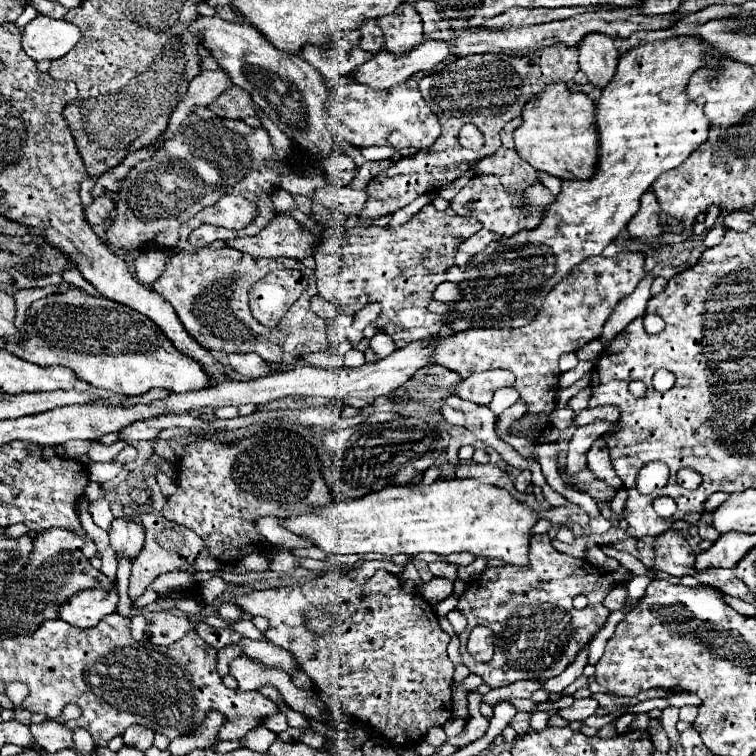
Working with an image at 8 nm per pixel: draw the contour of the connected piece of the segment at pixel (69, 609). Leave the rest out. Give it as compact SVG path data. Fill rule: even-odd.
M103 588L83 590L75 594L69 602L65 602L59 610L59 618L77 626L77 628L91 628L103 616L115 612L117 608L117 594L105 592Z

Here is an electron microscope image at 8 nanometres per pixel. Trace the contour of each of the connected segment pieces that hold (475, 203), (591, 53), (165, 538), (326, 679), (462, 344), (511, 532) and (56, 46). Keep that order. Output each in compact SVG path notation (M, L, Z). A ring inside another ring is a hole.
M473 176L467 182L467 186L463 186L457 192L457 196L451 200L451 208L455 214L475 218L483 224L483 228L509 238L513 234L517 234L519 230L529 230L529 228L537 226L543 206L551 204L553 200L555 200L555 196L543 184L531 186L523 194L509 194L503 190L503 186L499 184L499 180L495 176Z
M587 34L581 40L581 46L577 46L577 50L579 50L579 68L587 74L591 84L603 88L613 78L619 60L619 52L613 46L613 38L605 38L605 34Z
M141 514L141 522L145 528L145 546L141 554L133 560L131 568L131 578L129 578L129 598L135 602L145 588L159 576L171 570L179 570L185 564L195 564L197 572L215 572L221 564L207 552L203 540L189 528L177 526L173 522L167 522L159 514Z
M377 570L367 582L357 582L345 572L329 572L309 582L295 586L281 586L269 590L253 590L233 602L251 616L265 616L269 628L264 635L273 644L291 650L299 666L309 674L319 700L327 708L341 706L343 712L361 724L367 724L371 732L385 740L395 740L395 746L415 746L431 726L443 726L451 716L451 682L453 664L447 656L449 634L441 630L431 604L419 594L403 594L401 580L387 570ZM305 604L327 604L329 612L339 616L333 632L341 634L311 634L305 630Z
M619 252L613 258L593 256L581 262L569 278L561 280L545 298L545 306L537 320L517 330L467 330L449 334L433 346L433 364L457 372L463 380L475 372L491 368L505 368L515 374L513 388L527 404L525 416L535 416L537 422L531 432L531 440L537 440L549 426L547 418L555 408L555 394L559 382L559 356L565 352L577 352L587 342L601 338L603 326L621 298L629 296L641 278L645 276L643 252Z
M477 478L469 480L435 480L429 486L407 488L407 486L387 486L379 492L371 492L357 500L333 500L323 508L313 508L307 514L285 518L283 526L291 532L313 540L315 546L329 554L367 554L377 552L385 556L395 554L419 554L433 552L447 556L451 552L469 552L477 558L497 558L505 564L525 566L529 562L529 542L533 536L533 526L539 514L527 504L515 500L505 488L489 486Z
M37 16L23 28L21 46L29 58L39 60L57 60L65 56L81 40L81 30L75 24L65 20L53 20Z

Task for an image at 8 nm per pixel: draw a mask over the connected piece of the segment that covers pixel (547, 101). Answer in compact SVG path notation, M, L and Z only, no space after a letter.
M551 82L537 98L523 106L523 124L513 132L517 154L533 168L557 178L589 178L597 162L597 134L593 124L593 100L583 92L571 92L565 82Z

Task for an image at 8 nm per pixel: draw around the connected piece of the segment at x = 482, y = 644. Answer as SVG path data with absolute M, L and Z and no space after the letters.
M483 626L473 628L469 634L467 652L477 662L489 662L493 658L493 632L489 628L483 628Z

